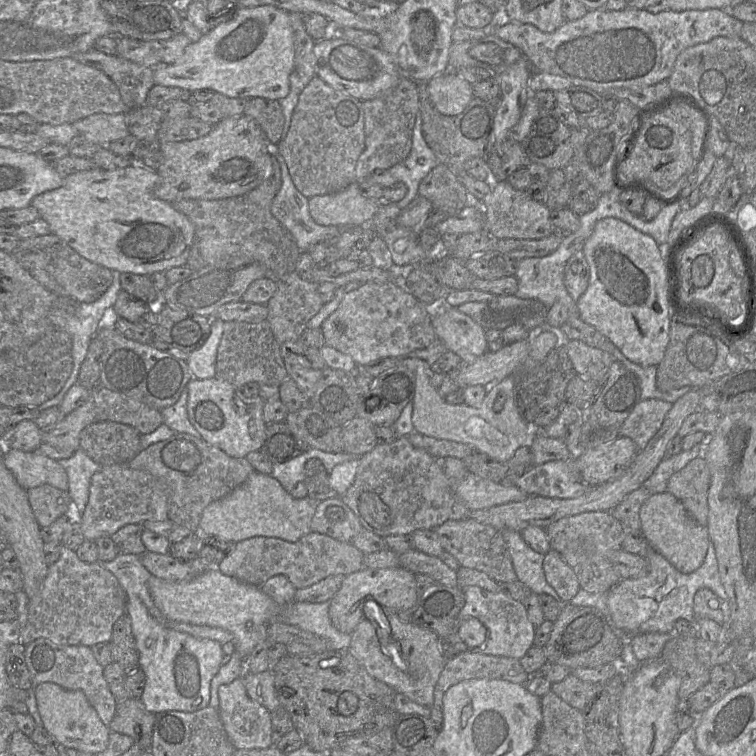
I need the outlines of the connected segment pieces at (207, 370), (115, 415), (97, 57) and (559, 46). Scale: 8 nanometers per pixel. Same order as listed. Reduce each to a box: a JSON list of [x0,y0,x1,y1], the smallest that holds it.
[[188,318,224,380],[42,386,163,452],[72,49,155,110],[494,7,743,93]]

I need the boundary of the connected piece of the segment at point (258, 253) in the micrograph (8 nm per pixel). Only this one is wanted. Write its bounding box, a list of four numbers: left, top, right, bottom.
[171,154,301,280]

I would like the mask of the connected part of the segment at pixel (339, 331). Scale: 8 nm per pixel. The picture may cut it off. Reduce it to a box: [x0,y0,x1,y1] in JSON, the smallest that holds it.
[320,282,437,366]

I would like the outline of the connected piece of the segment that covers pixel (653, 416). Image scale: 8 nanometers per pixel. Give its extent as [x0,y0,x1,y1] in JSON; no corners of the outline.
[620,399,672,452]

